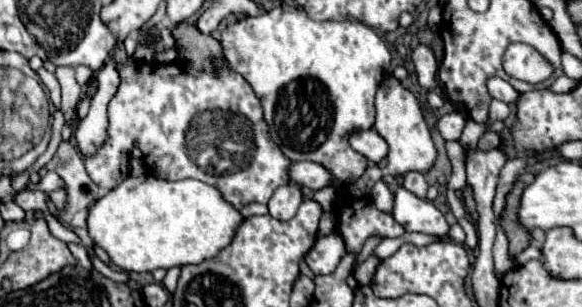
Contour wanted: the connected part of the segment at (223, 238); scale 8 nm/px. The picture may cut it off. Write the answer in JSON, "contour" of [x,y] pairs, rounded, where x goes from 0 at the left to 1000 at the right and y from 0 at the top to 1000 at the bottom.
{"contour":[[[256,567],[215,580],[163,658],[149,717],[160,788],[184,814],[191,853],[215,886],[287,879],[369,840],[400,788],[414,723],[414,691],[393,671],[373,612],[328,580],[290,593]]]}

